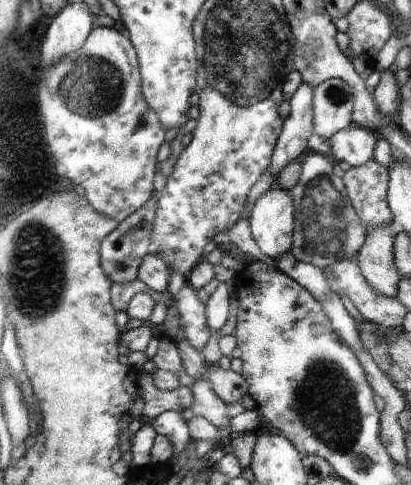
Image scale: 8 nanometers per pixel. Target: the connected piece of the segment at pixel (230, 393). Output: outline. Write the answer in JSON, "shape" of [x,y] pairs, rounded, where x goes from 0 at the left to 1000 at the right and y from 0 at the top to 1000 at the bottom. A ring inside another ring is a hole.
{"shape":[[[533,751],[506,753],[506,771],[518,804],[552,835],[589,829],[591,816],[603,810],[606,794],[599,781],[564,761],[543,761]]]}

